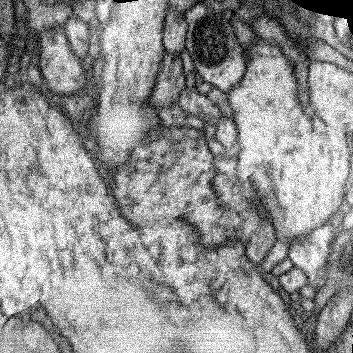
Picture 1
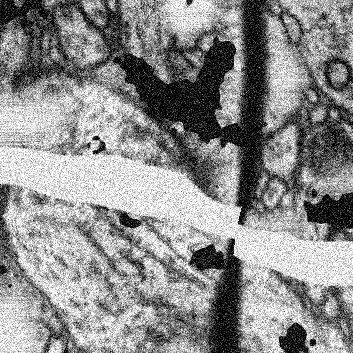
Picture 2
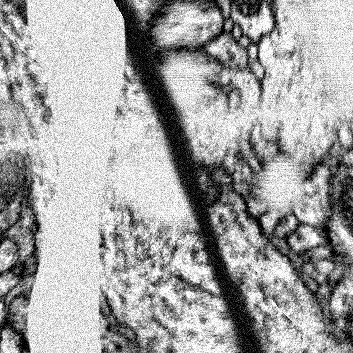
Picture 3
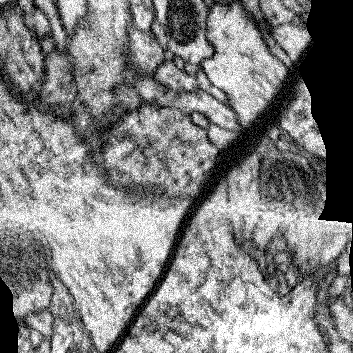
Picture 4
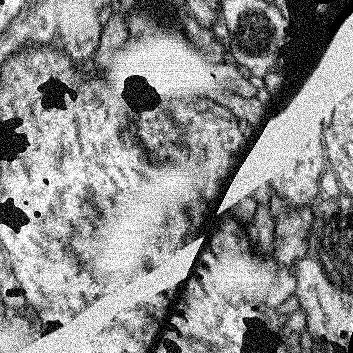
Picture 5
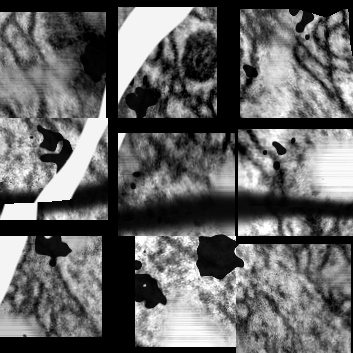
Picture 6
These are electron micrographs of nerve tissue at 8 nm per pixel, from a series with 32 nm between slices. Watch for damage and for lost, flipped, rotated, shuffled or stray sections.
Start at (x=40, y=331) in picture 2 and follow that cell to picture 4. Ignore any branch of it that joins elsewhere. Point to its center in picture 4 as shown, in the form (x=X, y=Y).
(x=63, y=333)

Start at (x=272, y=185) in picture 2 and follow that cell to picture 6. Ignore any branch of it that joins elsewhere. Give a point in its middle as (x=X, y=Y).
(x=336, y=264)

